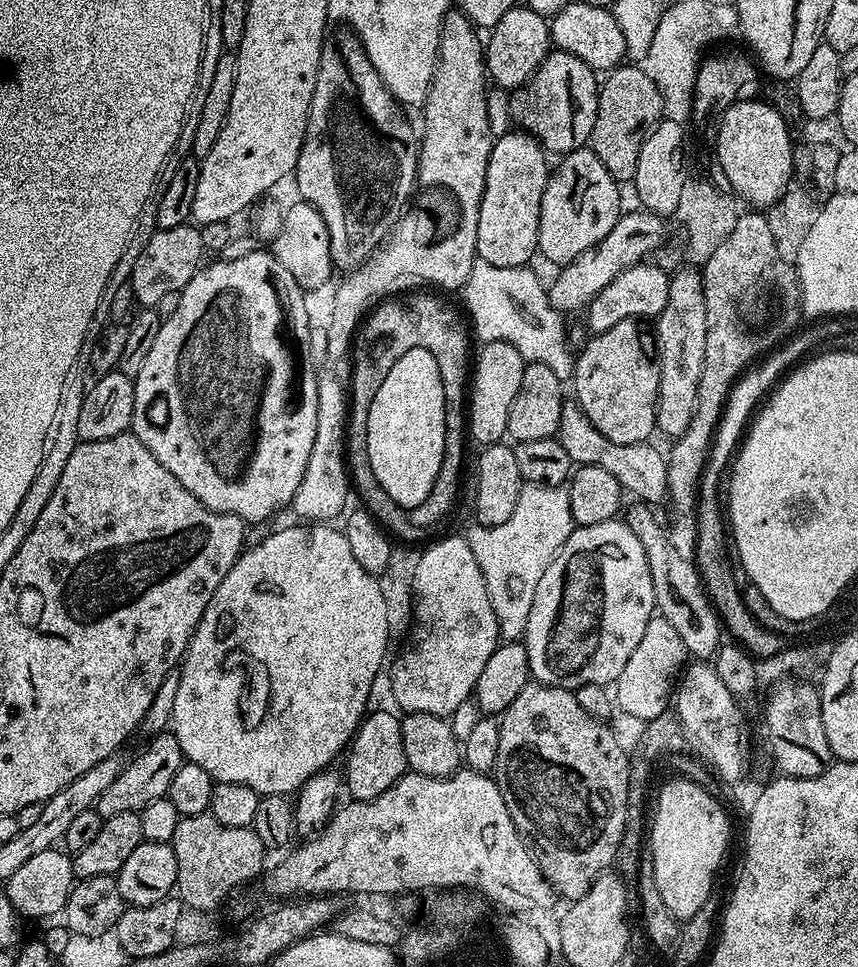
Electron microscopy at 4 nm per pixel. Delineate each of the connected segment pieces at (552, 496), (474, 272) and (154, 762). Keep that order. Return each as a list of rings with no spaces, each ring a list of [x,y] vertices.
[[[525,482],[514,505],[514,514],[510,514],[506,522],[498,522],[498,526],[489,528],[476,524],[466,532],[474,562],[478,562],[482,570],[486,594],[490,594],[494,614],[498,618],[501,641],[516,642],[523,637],[538,582],[542,582],[546,566],[550,566],[560,547],[568,541],[573,527],[567,487]]]
[[[477,258],[462,289],[464,304],[472,315],[471,331],[480,342],[510,342],[527,363],[550,366],[562,382],[571,381],[574,352],[568,349],[568,340],[564,337],[565,317],[550,306],[546,284],[530,269],[528,266],[490,266],[490,262]]]
[[[165,730],[158,736],[153,736],[147,741],[148,745],[121,767],[118,778],[102,790],[100,797],[96,799],[95,808],[98,814],[110,817],[114,814],[126,814],[127,812],[141,812],[150,802],[163,800],[170,790],[170,782],[174,782],[174,774],[178,774],[180,767],[186,763],[184,751],[178,746],[178,738],[171,732]]]

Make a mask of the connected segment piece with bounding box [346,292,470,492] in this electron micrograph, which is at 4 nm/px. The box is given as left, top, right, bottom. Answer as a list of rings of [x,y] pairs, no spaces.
[[[416,292],[413,296],[400,295],[385,298],[375,305],[359,325],[351,343],[352,382],[350,378],[346,457],[350,480],[356,492],[372,488],[376,481],[374,470],[370,470],[366,422],[370,414],[370,402],[374,402],[374,394],[378,394],[378,386],[382,386],[382,378],[390,374],[390,366],[394,366],[396,361],[396,352],[404,352],[404,348],[410,350],[425,348],[434,356],[470,356],[469,329],[465,321],[464,324],[460,321],[459,314],[450,305],[443,304],[438,297],[427,296],[424,292]]]

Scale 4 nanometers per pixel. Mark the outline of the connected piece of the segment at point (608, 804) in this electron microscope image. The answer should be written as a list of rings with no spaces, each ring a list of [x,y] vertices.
[[[530,682],[510,702],[508,709],[499,717],[500,733],[498,734],[498,762],[494,769],[494,779],[500,788],[502,798],[506,802],[506,810],[510,810],[510,818],[514,826],[530,845],[533,853],[538,857],[538,863],[542,874],[551,884],[553,893],[565,896],[565,901],[571,902],[581,900],[590,890],[590,886],[598,877],[613,867],[618,850],[619,840],[623,834],[623,824],[626,822],[626,802],[627,802],[627,778],[628,778],[628,758],[629,753],[626,748],[620,745],[620,740],[615,736],[613,729],[605,721],[596,720],[582,706],[578,706],[578,698],[575,691],[567,688],[555,688],[549,684],[537,684]]]

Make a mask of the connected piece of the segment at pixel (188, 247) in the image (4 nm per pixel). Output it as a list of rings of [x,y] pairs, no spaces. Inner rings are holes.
[[[186,223],[157,230],[132,267],[130,289],[132,288],[133,294],[136,295],[137,305],[155,308],[158,302],[162,302],[165,294],[179,292],[185,288],[190,278],[194,278],[197,268],[201,267],[205,256],[199,227]]]

